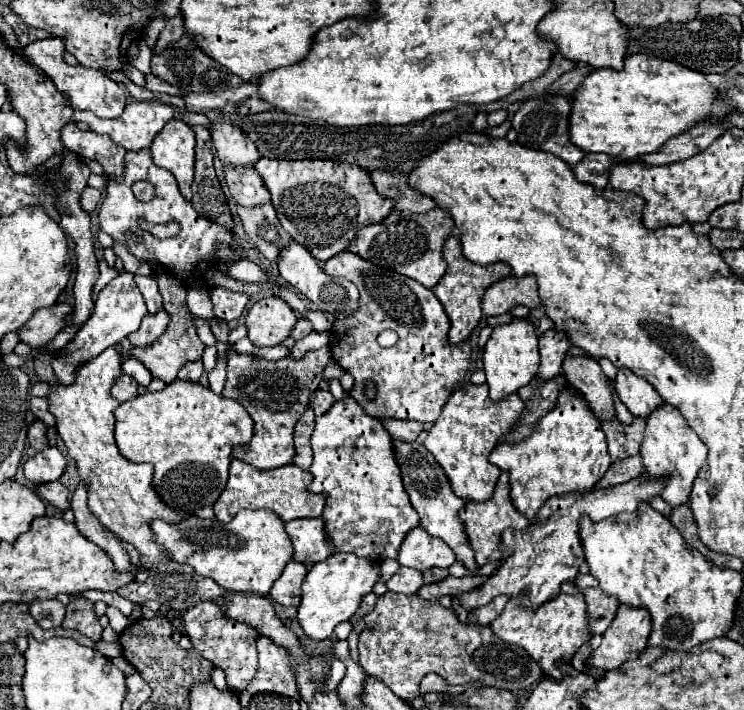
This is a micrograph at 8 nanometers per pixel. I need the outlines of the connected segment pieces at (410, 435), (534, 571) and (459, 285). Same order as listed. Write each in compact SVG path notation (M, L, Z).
M384 419L384 427L388 429L388 433L392 435L392 439L400 439L400 441L416 441L416 437L422 431L422 423L416 421L396 421L396 419Z
M632 479L628 483L608 487L602 491L592 493L566 493L556 495L548 499L548 503L538 511L534 525L526 527L524 531L506 529L504 531L504 543L502 551L510 551L508 557L504 557L504 563L500 569L494 571L494 575L476 591L458 595L466 611L474 611L486 603L490 603L498 595L510 595L516 597L522 593L522 589L530 591L532 607L538 609L542 603L554 599L560 593L560 583L574 581L578 575L578 567L584 563L584 551L582 541L578 535L578 521L586 513L592 521L602 521L606 517L618 515L622 511L638 511L638 505L650 503L654 495L660 495L664 489L664 483L658 479L648 479L646 483L640 483L640 479Z
M450 235L444 243L444 259L448 263L448 269L432 291L440 299L440 303L444 305L444 309L450 317L450 333L448 333L450 343L462 343L468 339L468 335L472 333L472 329L478 325L478 321L482 317L480 301L484 295L484 289L488 289L492 283L508 277L510 267L506 263L490 263L484 267L484 265L476 265L476 263L464 259L462 249L460 249L460 239L454 235Z

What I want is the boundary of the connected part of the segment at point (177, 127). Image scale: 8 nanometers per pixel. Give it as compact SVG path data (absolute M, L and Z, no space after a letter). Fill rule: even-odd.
M172 119L156 135L150 151L158 167L168 169L186 199L192 199L194 181L194 131L180 119Z

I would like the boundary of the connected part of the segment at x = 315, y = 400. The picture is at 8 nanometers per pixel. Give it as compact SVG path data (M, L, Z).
M316 389L316 391L312 393L312 397L310 397L310 407L314 409L316 417L320 417L320 415L324 415L324 413L332 407L334 401L336 401L336 399L332 397L332 393L330 393L328 389Z

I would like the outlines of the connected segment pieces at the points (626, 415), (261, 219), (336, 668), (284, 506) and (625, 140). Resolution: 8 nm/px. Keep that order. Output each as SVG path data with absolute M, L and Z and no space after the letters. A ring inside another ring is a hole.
M611 380L609 381L610 381L609 385L612 387L613 390L613 399L617 419L624 424L632 423L633 420L632 414L628 411L627 407L619 400L618 395L614 389L614 382Z
M264 203L260 207L238 205L238 217L242 221L246 235L254 241L258 251L266 259L276 261L280 255L280 249L290 241L290 235L280 227L280 221L276 217L272 203Z
M333 658L331 660L331 671L328 680L324 683L324 689L333 690L337 687L341 679L344 677L346 666L344 663L339 662Z
M232 459L230 463L230 475L228 483L214 503L214 515L218 521L228 523L240 509L270 509L280 515L282 521L292 519L304 519L304 517L320 517L324 509L326 497L322 493L314 495L308 493L308 485L312 481L312 475L296 465L284 465L280 469L254 469L252 465L246 465L240 459Z
M636 53L624 61L622 71L596 69L576 87L572 95L572 117L568 117L568 131L572 143L586 153L606 153L620 159L636 159L660 149L670 137L684 133L688 127L704 119L712 107L716 89L698 71L686 69L678 63L658 59L656 55Z

